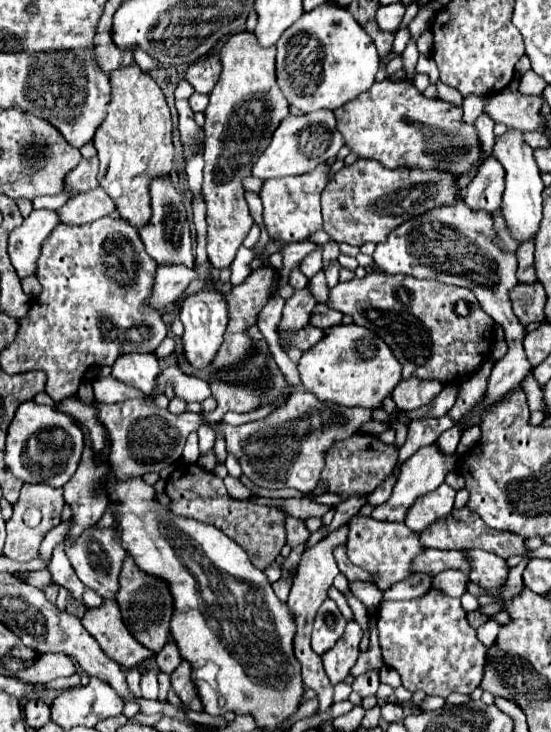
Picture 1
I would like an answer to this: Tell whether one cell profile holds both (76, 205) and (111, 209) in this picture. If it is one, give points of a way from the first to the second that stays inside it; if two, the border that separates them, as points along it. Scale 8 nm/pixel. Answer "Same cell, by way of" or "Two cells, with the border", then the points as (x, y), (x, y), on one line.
Same cell, by way of (98, 211)

